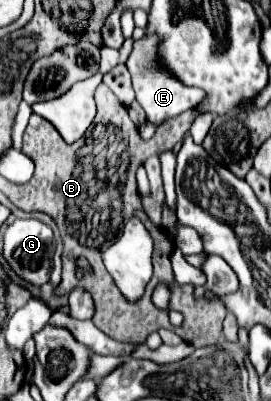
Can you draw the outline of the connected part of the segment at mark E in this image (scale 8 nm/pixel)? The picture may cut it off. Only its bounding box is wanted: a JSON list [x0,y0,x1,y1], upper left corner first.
[127,36,203,126]

